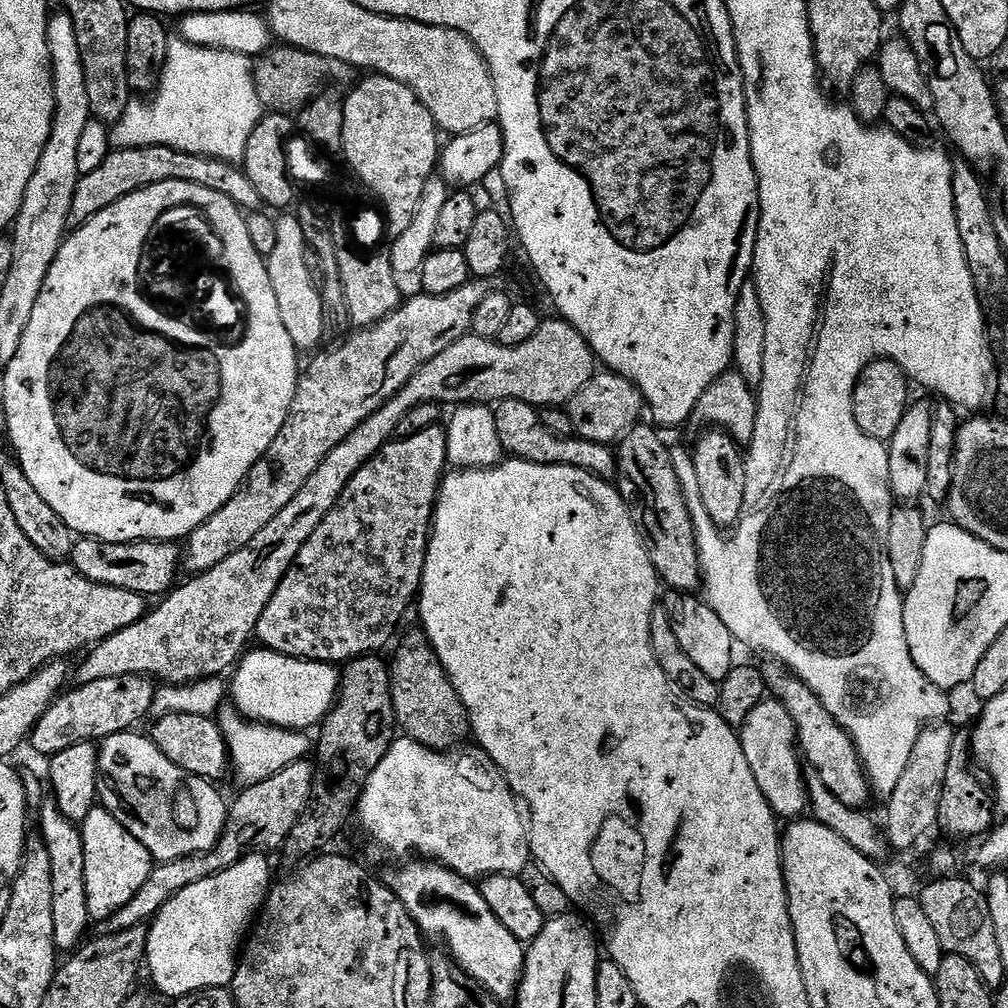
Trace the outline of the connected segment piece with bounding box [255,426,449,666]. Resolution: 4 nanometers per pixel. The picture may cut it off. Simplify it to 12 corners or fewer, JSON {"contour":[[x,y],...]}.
{"contour":[[448,433],[384,444],[282,578],[255,639],[383,653],[426,566]]}

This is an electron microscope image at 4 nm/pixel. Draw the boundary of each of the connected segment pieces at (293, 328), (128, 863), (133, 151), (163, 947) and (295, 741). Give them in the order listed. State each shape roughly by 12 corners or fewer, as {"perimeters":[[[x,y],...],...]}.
{"perimeters":[[[295,214],[266,257],[278,314],[297,350],[326,339],[322,298]],[[94,807],[80,824],[88,919],[106,922],[146,886],[146,846]],[[170,146],[116,148],[80,177],[69,229],[146,186],[206,186],[262,208],[239,163]],[[264,854],[174,894],[146,972],[175,998],[231,985],[274,883]],[[224,706],[218,723],[241,785],[269,780],[313,751],[307,731]]]}

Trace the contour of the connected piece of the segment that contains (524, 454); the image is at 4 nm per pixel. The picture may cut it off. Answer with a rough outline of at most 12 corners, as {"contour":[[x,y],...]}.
{"contour":[[526,402],[495,405],[509,457],[617,479],[609,445],[556,436]]}

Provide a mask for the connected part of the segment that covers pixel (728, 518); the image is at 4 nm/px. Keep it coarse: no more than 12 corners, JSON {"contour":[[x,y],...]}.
{"contour":[[708,430],[691,449],[698,494],[721,530],[746,498],[745,453]]}

